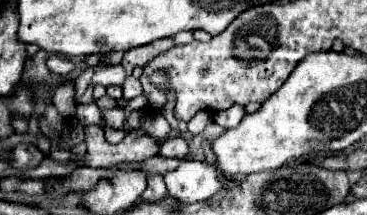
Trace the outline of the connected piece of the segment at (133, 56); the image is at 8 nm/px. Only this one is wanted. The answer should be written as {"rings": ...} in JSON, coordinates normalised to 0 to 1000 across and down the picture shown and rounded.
{"rings":[[[431,181],[420,200],[403,200],[403,209],[387,209],[387,219],[365,219],[354,237],[338,247],[338,274],[332,274],[332,312],[343,330],[343,349],[360,349],[360,321],[365,312],[392,312],[398,293],[409,293],[425,256],[458,237],[463,219],[474,219],[474,181]]]}

